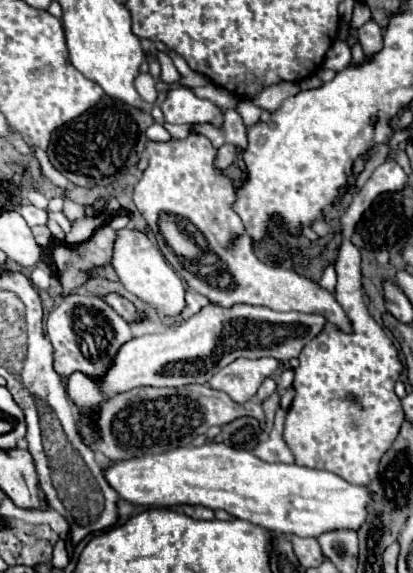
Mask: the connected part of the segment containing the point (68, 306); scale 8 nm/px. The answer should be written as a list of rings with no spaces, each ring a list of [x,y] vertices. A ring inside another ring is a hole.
[[[68,294],[68,296],[64,296],[64,298],[54,306],[54,310],[50,312],[50,316],[48,316],[48,320],[46,320],[46,334],[48,334],[48,338],[50,338],[50,342],[52,342],[54,350],[56,350],[54,368],[56,368],[56,372],[60,372],[64,378],[66,378],[68,374],[76,372],[76,370],[80,370],[80,372],[84,372],[84,374],[88,374],[88,376],[92,376],[92,378],[102,376],[104,370],[108,368],[112,356],[116,354],[116,350],[118,350],[124,342],[128,342],[128,340],[132,338],[132,334],[130,334],[130,324],[128,324],[124,318],[120,318],[104,300],[100,300],[100,298],[96,298],[96,296],[94,296],[94,298],[82,296],[82,294]],[[90,306],[92,306],[92,308],[98,308],[98,310],[106,316],[106,320],[110,320],[110,326],[114,328],[114,340],[110,340],[110,344],[108,344],[108,354],[106,354],[104,358],[96,358],[96,360],[90,360],[90,358],[86,358],[86,356],[82,354],[82,350],[78,348],[78,340],[76,340],[76,336],[74,336],[74,324],[70,324],[70,316],[74,316],[74,308],[90,308]]]

